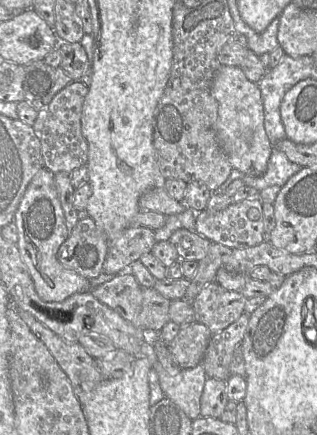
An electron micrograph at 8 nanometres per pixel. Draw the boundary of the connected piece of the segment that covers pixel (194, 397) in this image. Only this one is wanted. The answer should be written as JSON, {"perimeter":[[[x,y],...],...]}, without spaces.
{"perimeter":[[[144,343],[141,356],[147,358],[157,372],[159,383],[165,397],[171,399],[191,419],[200,417],[200,399],[205,381],[208,378],[201,364],[189,369],[181,369],[176,375],[170,375],[157,359],[154,348]]]}

